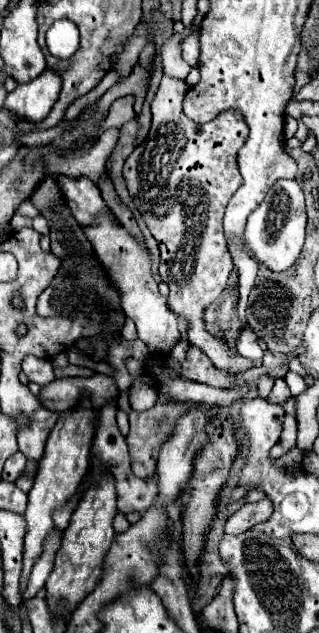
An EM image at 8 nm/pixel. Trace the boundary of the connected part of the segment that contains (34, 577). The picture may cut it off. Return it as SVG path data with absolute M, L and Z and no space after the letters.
M56 533L56 537L52 537L52 541L48 541L48 553L44 553L44 557L40 557L40 561L36 561L34 571L28 579L28 589L24 591L24 597L34 597L38 593L40 587L44 587L50 571L52 571L52 561L54 561L54 551L56 547L60 547L60 537L62 533Z

